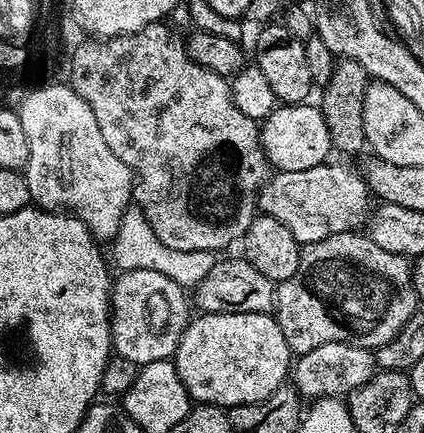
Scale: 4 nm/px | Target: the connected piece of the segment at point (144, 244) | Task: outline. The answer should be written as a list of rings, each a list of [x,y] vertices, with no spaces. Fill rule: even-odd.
[[[131,207],[125,212],[123,219],[119,223],[119,231],[111,242],[111,248],[113,248],[111,261],[114,266],[116,266],[115,264],[118,265],[116,267],[118,270],[142,269],[143,271],[159,271],[159,275],[167,275],[167,279],[175,279],[175,283],[186,287],[195,287],[211,271],[215,262],[213,253],[208,253],[207,251],[175,251],[171,247],[167,247],[167,243],[159,243],[159,235],[155,235],[155,231],[151,231],[151,223],[147,223],[147,219],[139,207]]]

